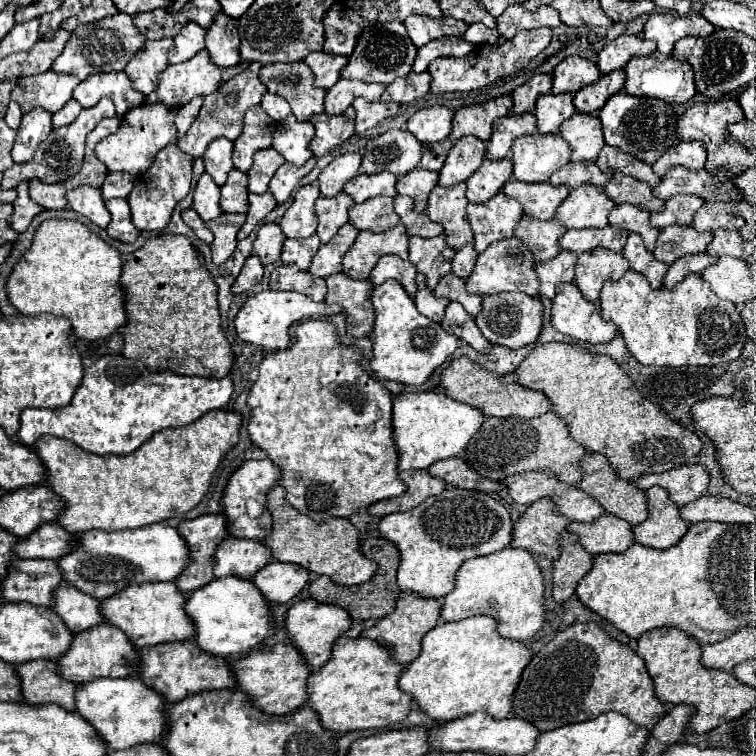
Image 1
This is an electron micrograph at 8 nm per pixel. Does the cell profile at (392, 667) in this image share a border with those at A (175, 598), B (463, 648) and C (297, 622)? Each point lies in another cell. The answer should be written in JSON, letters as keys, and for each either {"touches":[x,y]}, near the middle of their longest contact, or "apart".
{"A":"apart","B":{"touches":[401,689]},"C":{"touches":[329,653]}}

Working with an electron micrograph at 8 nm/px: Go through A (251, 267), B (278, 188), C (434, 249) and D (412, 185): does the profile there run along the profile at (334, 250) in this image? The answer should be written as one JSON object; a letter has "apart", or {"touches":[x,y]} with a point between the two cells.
{"A":"apart","B":"apart","C":"apart","D":"apart"}

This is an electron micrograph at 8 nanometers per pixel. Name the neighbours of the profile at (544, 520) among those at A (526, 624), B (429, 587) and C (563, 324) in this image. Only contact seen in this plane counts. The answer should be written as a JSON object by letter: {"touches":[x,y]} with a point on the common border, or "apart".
{"A":{"touches":[522,549]},"B":{"touches":[511,533]},"C":"apart"}

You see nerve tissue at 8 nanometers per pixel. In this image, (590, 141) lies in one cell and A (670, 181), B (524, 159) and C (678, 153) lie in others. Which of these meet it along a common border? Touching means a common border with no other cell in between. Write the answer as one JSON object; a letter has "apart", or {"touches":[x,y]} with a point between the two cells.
{"A":"apart","B":{"touches":[568,145]},"C":"apart"}

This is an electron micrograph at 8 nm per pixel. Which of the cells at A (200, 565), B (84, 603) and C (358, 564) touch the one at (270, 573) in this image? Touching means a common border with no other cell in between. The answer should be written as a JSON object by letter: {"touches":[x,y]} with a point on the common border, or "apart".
{"A":"apart","B":"apart","C":{"touches":[292,562]}}

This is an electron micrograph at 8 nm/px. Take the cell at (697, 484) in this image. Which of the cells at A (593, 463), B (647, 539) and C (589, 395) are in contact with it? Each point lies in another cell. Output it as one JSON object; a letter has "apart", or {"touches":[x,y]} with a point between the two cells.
{"A":{"touches":[638,487]},"B":{"touches":[666,493]},"C":{"touches":[663,471]}}

